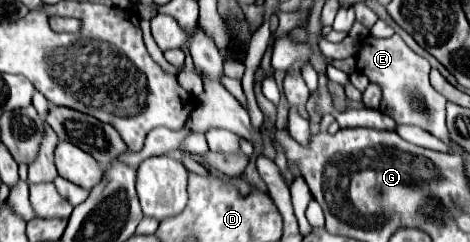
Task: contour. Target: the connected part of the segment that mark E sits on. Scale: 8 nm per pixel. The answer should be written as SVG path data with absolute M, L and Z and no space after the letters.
M393 35L389 39L375 39L367 37L361 45L361 51L357 55L357 69L361 69L363 75L369 77L369 81L379 83L383 89L381 99L381 111L389 117L393 117L397 123L409 123L419 125L421 129L441 137L449 145L449 135L445 127L445 103L447 99L437 93L429 83L429 61L421 55L417 55L413 49L407 47L407 43Z

